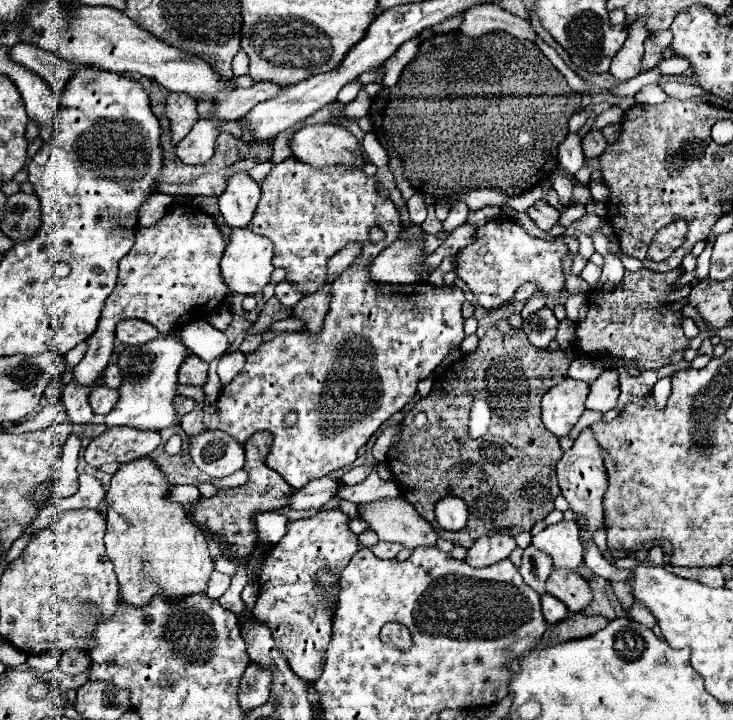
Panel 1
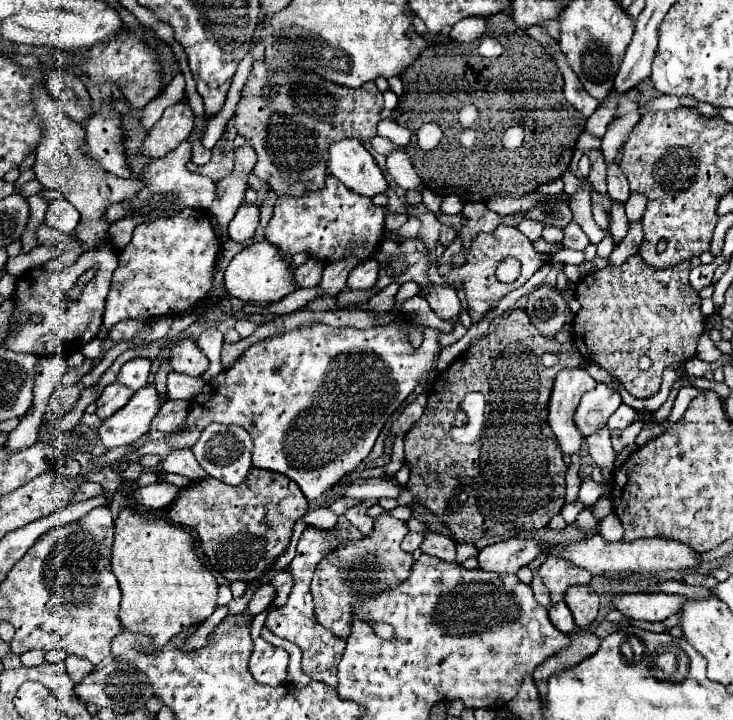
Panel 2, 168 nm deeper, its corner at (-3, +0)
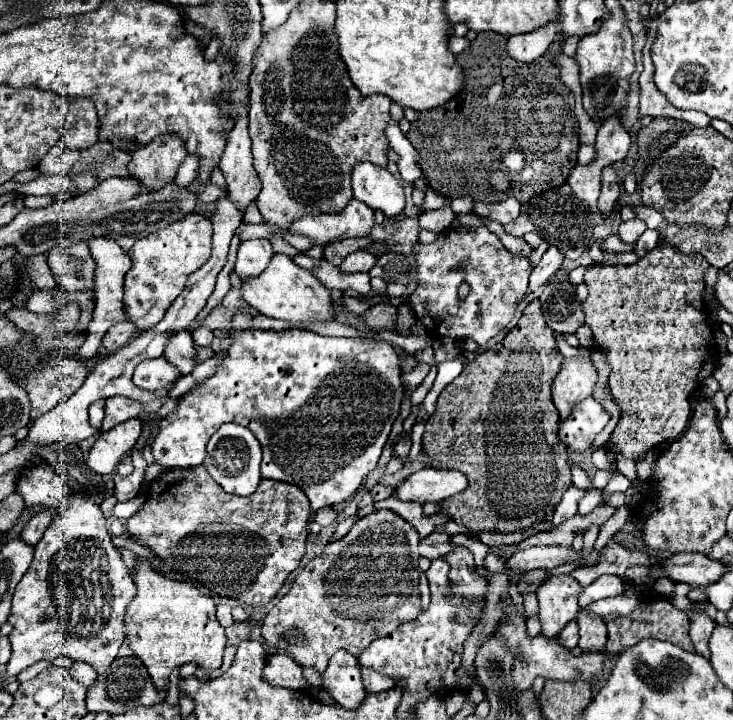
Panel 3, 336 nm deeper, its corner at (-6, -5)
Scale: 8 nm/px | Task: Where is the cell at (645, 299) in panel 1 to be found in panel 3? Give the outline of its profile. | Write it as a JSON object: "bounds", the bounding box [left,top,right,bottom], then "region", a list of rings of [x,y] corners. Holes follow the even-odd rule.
{"bounds":[584,244,717,460],"region":[[[660,244],[640,258],[638,264],[594,264],[584,276],[584,282],[588,284],[588,298],[584,302],[586,324],[594,332],[594,342],[598,342],[608,356],[612,366],[610,392],[622,410],[610,442],[624,458],[642,460],[650,448],[664,440],[678,438],[688,426],[692,392],[717,367],[717,348],[712,346],[714,330],[710,328],[710,323],[706,323],[708,312],[702,298],[708,266],[710,264],[700,254],[686,256]]]}

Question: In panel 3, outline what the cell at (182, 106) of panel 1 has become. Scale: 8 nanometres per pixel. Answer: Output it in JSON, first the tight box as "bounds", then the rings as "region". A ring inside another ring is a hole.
{"bounds":[128,138,186,192],"region":[[[156,138],[132,154],[128,164],[130,178],[138,180],[148,192],[162,190],[174,180],[186,156],[178,138]]]}

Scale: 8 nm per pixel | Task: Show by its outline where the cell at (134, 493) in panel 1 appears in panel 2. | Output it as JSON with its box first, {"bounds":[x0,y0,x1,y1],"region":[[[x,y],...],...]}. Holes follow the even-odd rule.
{"bounds":[111,507,217,649],"region":[[[123,507],[115,519],[115,537],[111,549],[111,569],[119,581],[123,599],[119,621],[129,631],[149,633],[153,637],[151,649],[161,649],[173,635],[181,633],[191,623],[205,621],[217,607],[217,579],[215,571],[209,569],[195,553],[195,535],[179,525],[173,525],[165,517],[153,511],[139,513],[133,507]]]}

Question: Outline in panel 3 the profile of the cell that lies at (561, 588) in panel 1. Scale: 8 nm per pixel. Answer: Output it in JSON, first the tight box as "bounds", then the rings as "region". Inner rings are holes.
{"bounds":[578,612,606,652],"region":[[[580,612],[578,614],[578,626],[580,626],[580,650],[582,652],[602,652],[606,646],[606,624],[602,618]]]}

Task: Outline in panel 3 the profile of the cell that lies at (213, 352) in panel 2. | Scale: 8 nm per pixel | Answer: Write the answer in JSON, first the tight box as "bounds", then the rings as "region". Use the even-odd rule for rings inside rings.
{"bounds":[192,324,214,346],"region":[[[200,324],[198,328],[192,330],[192,338],[194,338],[196,346],[208,346],[212,342],[214,334],[212,334],[212,330],[206,324]]]}

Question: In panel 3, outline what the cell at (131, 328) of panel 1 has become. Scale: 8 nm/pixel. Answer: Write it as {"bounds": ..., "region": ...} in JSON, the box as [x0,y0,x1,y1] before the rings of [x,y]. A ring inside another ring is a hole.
{"bounds":[102,322,134,352],"region":[[[122,322],[122,324],[114,324],[106,336],[102,338],[102,346],[108,352],[116,352],[122,346],[126,346],[126,342],[130,342],[130,338],[134,336],[134,324],[132,322]]]}

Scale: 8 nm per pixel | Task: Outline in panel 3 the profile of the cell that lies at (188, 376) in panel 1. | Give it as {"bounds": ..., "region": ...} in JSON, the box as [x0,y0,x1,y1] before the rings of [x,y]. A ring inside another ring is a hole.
{"bounds":[164,330,196,374],"region":[[[188,330],[174,332],[164,348],[164,358],[172,362],[174,366],[178,366],[182,374],[190,374],[194,370],[196,366],[194,354],[196,354],[196,348],[194,348],[194,340]]]}

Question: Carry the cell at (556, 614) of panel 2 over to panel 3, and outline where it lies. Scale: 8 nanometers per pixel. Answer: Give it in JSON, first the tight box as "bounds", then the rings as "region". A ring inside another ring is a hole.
{"bounds":[560,622,578,650],"region":[[[570,622],[562,632],[560,632],[560,644],[566,646],[568,650],[574,650],[578,646],[578,624]]]}

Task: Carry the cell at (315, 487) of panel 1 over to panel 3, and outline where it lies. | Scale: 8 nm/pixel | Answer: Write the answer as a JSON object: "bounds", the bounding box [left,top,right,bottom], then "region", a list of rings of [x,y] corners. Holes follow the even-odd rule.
{"bounds":[394,468,468,502],"region":[[[424,468],[412,474],[394,490],[394,496],[400,500],[414,502],[442,502],[468,488],[468,478],[456,470],[434,470]]]}

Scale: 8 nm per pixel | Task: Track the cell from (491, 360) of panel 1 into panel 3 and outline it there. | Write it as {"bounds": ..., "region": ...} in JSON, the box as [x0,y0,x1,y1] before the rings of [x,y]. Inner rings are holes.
{"bounds":[422,300,572,532],"region":[[[532,300],[526,308],[524,308],[524,314],[520,318],[520,322],[516,324],[516,328],[512,328],[508,332],[508,336],[494,348],[494,350],[486,350],[484,354],[480,354],[476,360],[468,362],[462,370],[462,374],[452,382],[448,384],[440,398],[438,398],[438,404],[436,404],[436,414],[426,422],[426,432],[422,436],[422,450],[426,452],[428,460],[426,464],[428,466],[434,466],[434,468],[448,468],[448,470],[458,470],[462,474],[466,474],[470,486],[466,488],[466,492],[462,494],[456,494],[454,498],[448,498],[446,502],[440,502],[442,510],[440,514],[446,514],[450,516],[454,522],[462,524],[462,526],[468,526],[472,530],[498,530],[498,532],[518,532],[518,530],[526,530],[528,526],[536,524],[536,522],[544,522],[552,516],[556,504],[560,502],[562,494],[572,486],[572,476],[570,476],[570,466],[568,466],[568,460],[566,460],[566,446],[562,446],[558,442],[558,410],[550,398],[550,386],[552,386],[552,378],[554,374],[558,374],[560,370],[560,364],[562,364],[564,356],[558,352],[556,348],[556,338],[554,338],[554,332],[548,328],[546,320],[544,320],[544,314],[540,310],[540,300]]]}

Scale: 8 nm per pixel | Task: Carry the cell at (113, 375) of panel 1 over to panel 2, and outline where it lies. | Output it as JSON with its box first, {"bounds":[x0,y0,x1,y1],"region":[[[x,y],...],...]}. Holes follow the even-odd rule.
{"bounds":[117,357,151,391],"region":[[[135,357],[135,359],[127,361],[127,363],[121,367],[121,371],[117,373],[117,381],[119,381],[121,385],[127,385],[129,389],[137,391],[137,389],[141,389],[143,385],[147,385],[149,375],[151,375],[151,359]]]}

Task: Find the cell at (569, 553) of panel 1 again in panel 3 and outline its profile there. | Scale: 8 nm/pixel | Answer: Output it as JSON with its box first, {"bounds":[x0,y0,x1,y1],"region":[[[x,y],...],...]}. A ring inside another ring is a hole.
{"bounds":[538,574,582,638],"region":[[[568,574],[550,578],[538,588],[540,624],[546,638],[558,638],[560,630],[576,618],[580,610],[576,594],[580,588],[582,586]]]}

